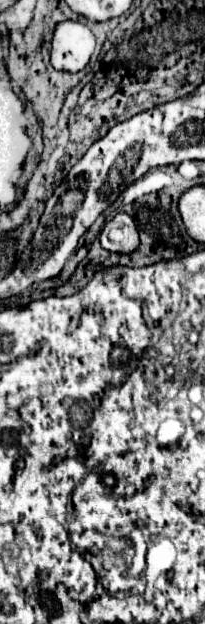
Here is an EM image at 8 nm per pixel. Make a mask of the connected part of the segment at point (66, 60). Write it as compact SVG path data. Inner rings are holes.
M63 21L55 29L51 63L59 71L77 73L87 67L95 49L95 35L87 23Z

